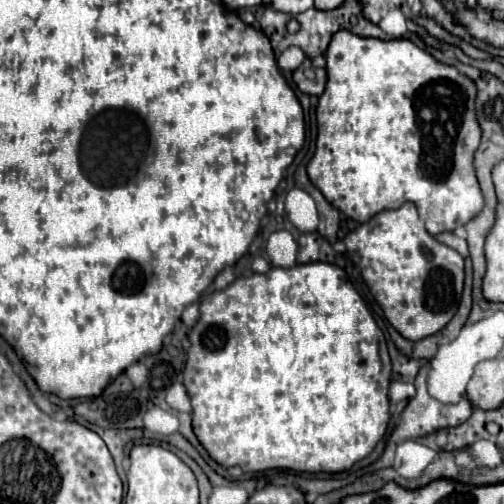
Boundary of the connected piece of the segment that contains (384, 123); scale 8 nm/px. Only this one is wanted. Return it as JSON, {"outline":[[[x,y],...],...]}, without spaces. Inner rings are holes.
{"outline":[[[340,31],[340,33],[336,33],[336,37],[332,37],[330,47],[328,47],[324,57],[326,57],[328,85],[326,85],[326,91],[320,95],[320,103],[318,103],[318,109],[316,109],[316,119],[318,119],[316,153],[312,157],[312,161],[308,163],[308,177],[324,193],[324,197],[328,197],[328,201],[332,201],[332,205],[336,205],[336,209],[340,209],[346,217],[360,221],[360,223],[372,219],[376,213],[380,213],[384,209],[398,209],[400,205],[404,205],[404,201],[410,201],[410,203],[416,205],[418,213],[422,215],[424,225],[426,225],[430,235],[454,231],[456,227],[466,225],[472,217],[476,217],[484,209],[484,195],[480,191],[480,183],[478,183],[476,169],[474,169],[474,153],[476,153],[476,149],[480,147],[480,141],[482,141],[482,127],[476,119],[476,103],[474,103],[476,95],[478,95],[476,83],[470,77],[462,75],[456,67],[440,63],[430,53],[416,47],[410,39],[382,41],[382,39],[374,39],[374,37],[360,37],[360,35],[354,35],[350,31]],[[438,83],[452,83],[448,87],[452,91],[452,93],[448,93],[450,97],[446,97],[446,95],[436,97],[432,93],[432,89]]]}

